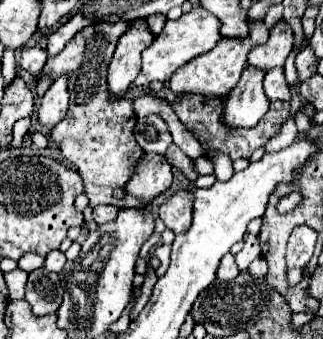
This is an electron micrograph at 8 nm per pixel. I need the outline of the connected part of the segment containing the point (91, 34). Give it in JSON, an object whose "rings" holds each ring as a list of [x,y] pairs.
{"rings":[[[116,22],[116,24],[92,24],[84,30],[80,30],[68,44],[66,48],[50,58],[44,66],[44,74],[50,74],[52,78],[62,76],[68,72],[70,80],[70,108],[68,114],[60,124],[52,128],[52,140],[60,148],[62,156],[72,162],[78,170],[78,174],[84,180],[84,192],[90,200],[90,206],[96,208],[100,204],[118,204],[118,208],[136,208],[142,206],[144,202],[134,198],[134,196],[124,196],[122,200],[116,200],[112,196],[114,188],[122,188],[128,178],[134,172],[134,162],[142,156],[142,148],[134,140],[134,124],[136,124],[136,114],[132,108],[132,100],[120,98],[114,100],[108,92],[106,84],[106,68],[108,62],[116,50],[118,38],[130,28],[130,22]]]}

